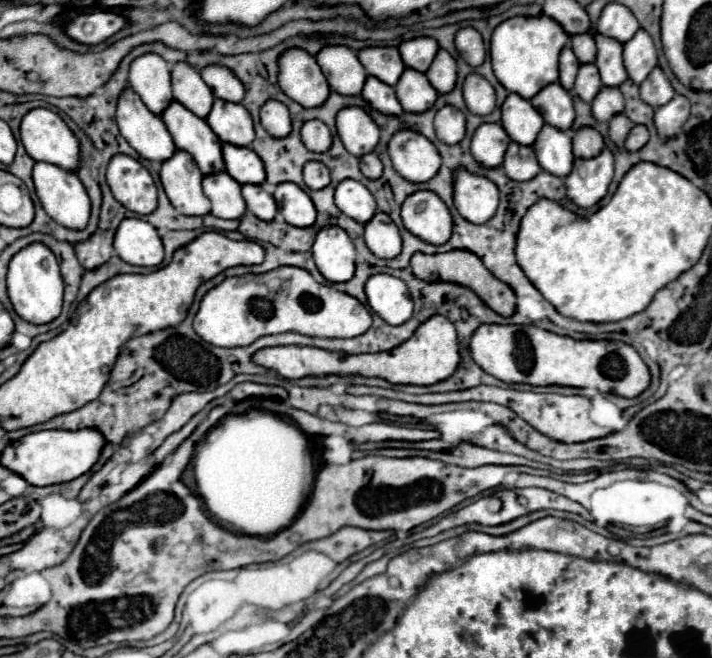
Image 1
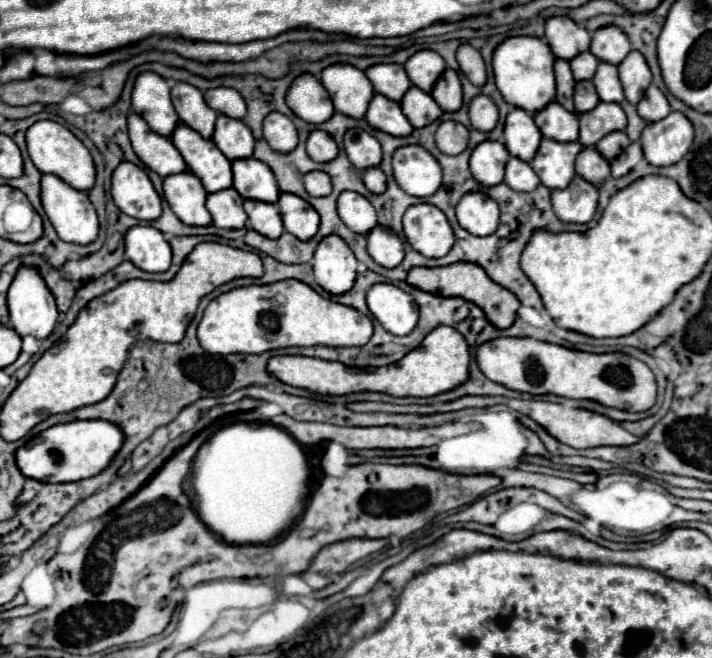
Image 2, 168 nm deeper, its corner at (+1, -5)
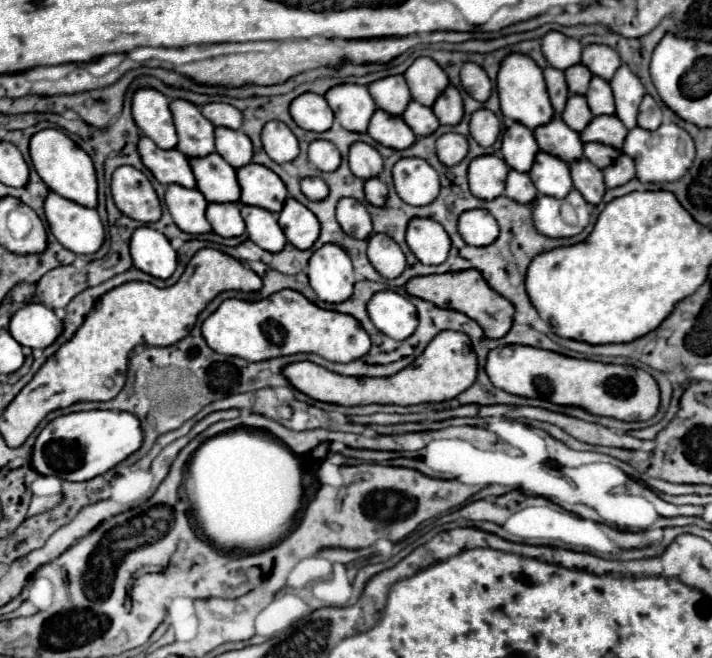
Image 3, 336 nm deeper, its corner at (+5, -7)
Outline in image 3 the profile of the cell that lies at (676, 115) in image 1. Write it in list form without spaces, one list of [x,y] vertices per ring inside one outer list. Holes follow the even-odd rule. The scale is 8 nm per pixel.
[[[661,124],[657,130],[643,130],[643,128],[633,128],[629,130],[625,144],[623,144],[623,154],[633,156],[635,168],[637,168],[637,180],[641,182],[673,182],[679,180],[689,164],[693,164],[695,158],[695,144],[689,132],[679,128],[677,124]]]

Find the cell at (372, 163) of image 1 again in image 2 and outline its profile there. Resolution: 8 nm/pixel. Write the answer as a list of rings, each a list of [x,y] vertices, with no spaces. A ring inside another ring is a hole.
[[[369,168],[363,172],[363,182],[367,186],[369,192],[373,194],[383,194],[385,188],[387,188],[387,182],[385,182],[385,174],[379,170],[379,168]]]

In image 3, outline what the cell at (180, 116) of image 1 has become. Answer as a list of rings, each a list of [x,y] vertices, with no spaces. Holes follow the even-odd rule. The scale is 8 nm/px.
[[[217,152],[189,160],[197,180],[197,188],[207,202],[239,202],[241,188],[237,188],[235,168],[227,164]]]

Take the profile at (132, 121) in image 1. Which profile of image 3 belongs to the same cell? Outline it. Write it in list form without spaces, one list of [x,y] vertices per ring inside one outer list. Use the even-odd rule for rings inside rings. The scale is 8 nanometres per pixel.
[[[141,136],[137,146],[139,146],[139,156],[141,156],[143,164],[151,170],[151,174],[161,184],[165,184],[165,186],[181,184],[185,188],[195,188],[195,178],[193,178],[189,160],[185,158],[183,152],[179,152],[177,148],[161,150],[147,136]]]

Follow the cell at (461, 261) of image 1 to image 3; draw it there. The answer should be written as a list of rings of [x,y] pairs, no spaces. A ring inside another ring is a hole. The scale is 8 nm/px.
[[[477,270],[415,276],[405,284],[405,288],[411,296],[429,300],[429,302],[437,304],[439,308],[453,308],[453,310],[465,312],[469,318],[477,320],[477,324],[483,328],[487,338],[501,338],[511,330],[511,322],[513,322],[513,314],[515,314],[513,304],[507,298],[503,298],[499,292],[489,288],[489,284],[483,280],[483,276]]]

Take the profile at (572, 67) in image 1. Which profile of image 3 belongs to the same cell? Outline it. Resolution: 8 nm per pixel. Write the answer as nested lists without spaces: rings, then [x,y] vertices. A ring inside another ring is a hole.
[[[547,66],[543,74],[545,74],[551,104],[553,104],[555,112],[557,112],[557,116],[559,116],[565,110],[565,102],[569,98],[569,88],[565,84],[565,74],[563,74],[563,70],[553,68],[553,66]]]

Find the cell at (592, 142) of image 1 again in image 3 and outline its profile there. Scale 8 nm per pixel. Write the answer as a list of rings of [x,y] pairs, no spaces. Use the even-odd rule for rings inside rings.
[[[585,158],[575,160],[569,166],[571,166],[573,186],[583,194],[583,198],[589,204],[599,204],[603,194],[605,194],[603,172],[597,166],[593,166],[589,160],[585,160]]]

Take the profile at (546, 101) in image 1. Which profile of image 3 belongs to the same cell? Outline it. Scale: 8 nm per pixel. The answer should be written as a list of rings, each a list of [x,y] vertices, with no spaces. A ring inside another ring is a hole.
[[[553,116],[551,122],[537,126],[535,140],[543,152],[559,156],[565,162],[579,160],[583,156],[583,142],[575,130],[571,130],[561,116]]]

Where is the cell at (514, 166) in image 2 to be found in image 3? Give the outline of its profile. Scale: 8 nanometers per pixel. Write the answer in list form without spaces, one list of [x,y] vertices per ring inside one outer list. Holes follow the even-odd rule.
[[[509,170],[507,180],[505,180],[505,194],[511,200],[521,200],[521,204],[527,204],[529,200],[533,200],[537,196],[537,190],[535,190],[535,184],[531,182],[529,174]]]

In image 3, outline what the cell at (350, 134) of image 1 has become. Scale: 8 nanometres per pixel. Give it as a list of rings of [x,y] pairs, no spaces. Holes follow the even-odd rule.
[[[355,142],[349,150],[349,166],[357,178],[369,180],[383,170],[383,160],[373,146],[365,142]]]

